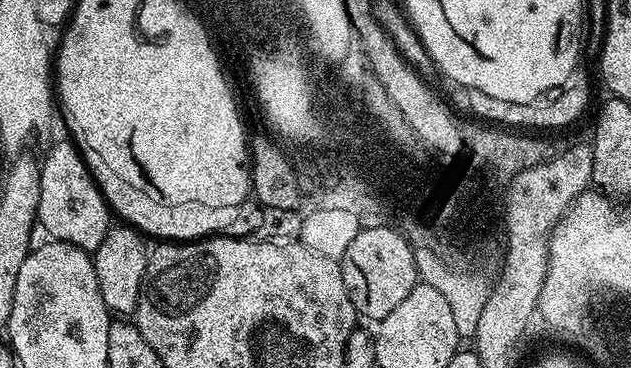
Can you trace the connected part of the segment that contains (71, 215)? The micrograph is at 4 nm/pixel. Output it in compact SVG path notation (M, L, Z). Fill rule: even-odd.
M73 140L58 141L46 153L46 158L40 161L40 203L38 204L37 224L47 234L47 238L63 241L69 245L75 245L87 251L93 251L100 247L100 243L104 243L104 235L108 235L108 231L112 227L112 210L106 204L97 183L90 174L82 154L79 153L77 145Z

